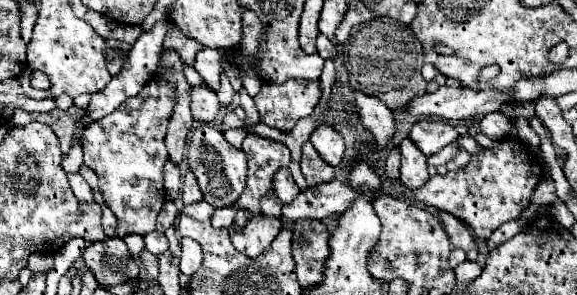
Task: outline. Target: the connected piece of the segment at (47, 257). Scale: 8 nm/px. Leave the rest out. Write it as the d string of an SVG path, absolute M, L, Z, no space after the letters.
M34 253L32 257L28 257L28 267L34 273L48 273L48 269L52 269L54 259L50 253Z

